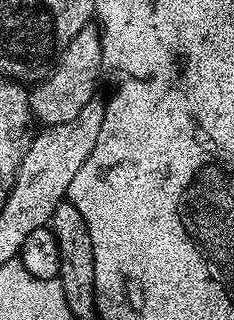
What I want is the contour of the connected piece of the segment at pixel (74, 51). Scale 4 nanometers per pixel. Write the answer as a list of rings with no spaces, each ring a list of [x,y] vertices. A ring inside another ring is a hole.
[[[88,25],[82,28],[63,49],[63,53],[53,64],[45,79],[37,88],[29,91],[29,108],[33,111],[34,120],[45,127],[63,125],[71,121],[83,109],[83,105],[94,102],[97,91],[97,78],[103,72],[101,62],[101,33],[96,26]]]

